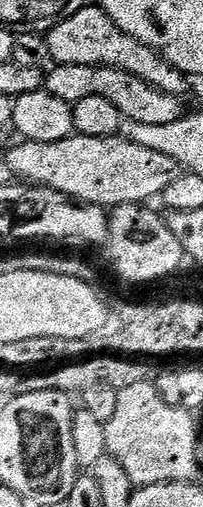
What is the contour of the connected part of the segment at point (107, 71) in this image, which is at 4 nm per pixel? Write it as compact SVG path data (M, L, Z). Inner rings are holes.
M57 65L47 73L43 85L49 94L70 103L101 97L115 106L122 118L144 125L175 123L183 116L182 98L178 94L164 93L161 89L147 84L143 79L110 65Z

